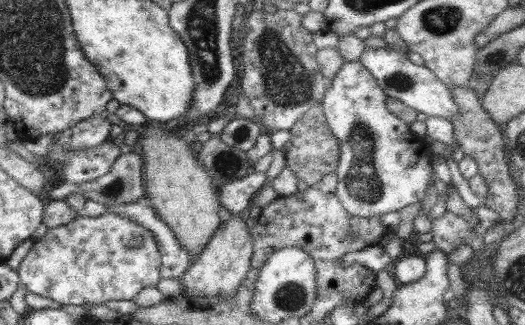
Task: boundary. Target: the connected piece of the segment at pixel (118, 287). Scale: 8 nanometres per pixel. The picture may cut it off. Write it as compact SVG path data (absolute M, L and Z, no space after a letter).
M109 211L109 213L100 215L99 217L82 217L79 215L75 221L71 221L67 225L49 229L40 240L34 242L30 254L22 261L21 267L18 269L18 274L20 275L20 281L27 286L28 291L38 294L41 297L49 297L61 305L87 305L87 303L101 305L101 303L107 303L107 301L113 301L113 299L135 299L142 289L159 285L162 277L162 258L163 255L160 252L156 235L149 228L137 223L135 220L130 220L125 216Z

